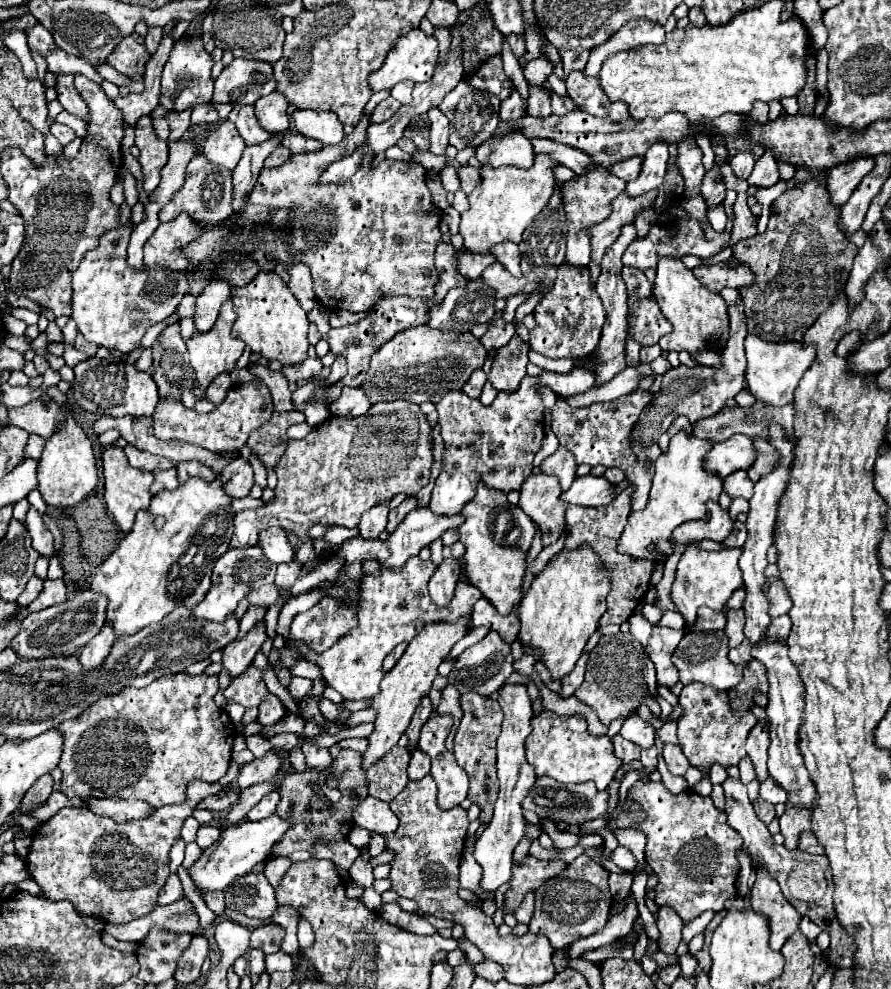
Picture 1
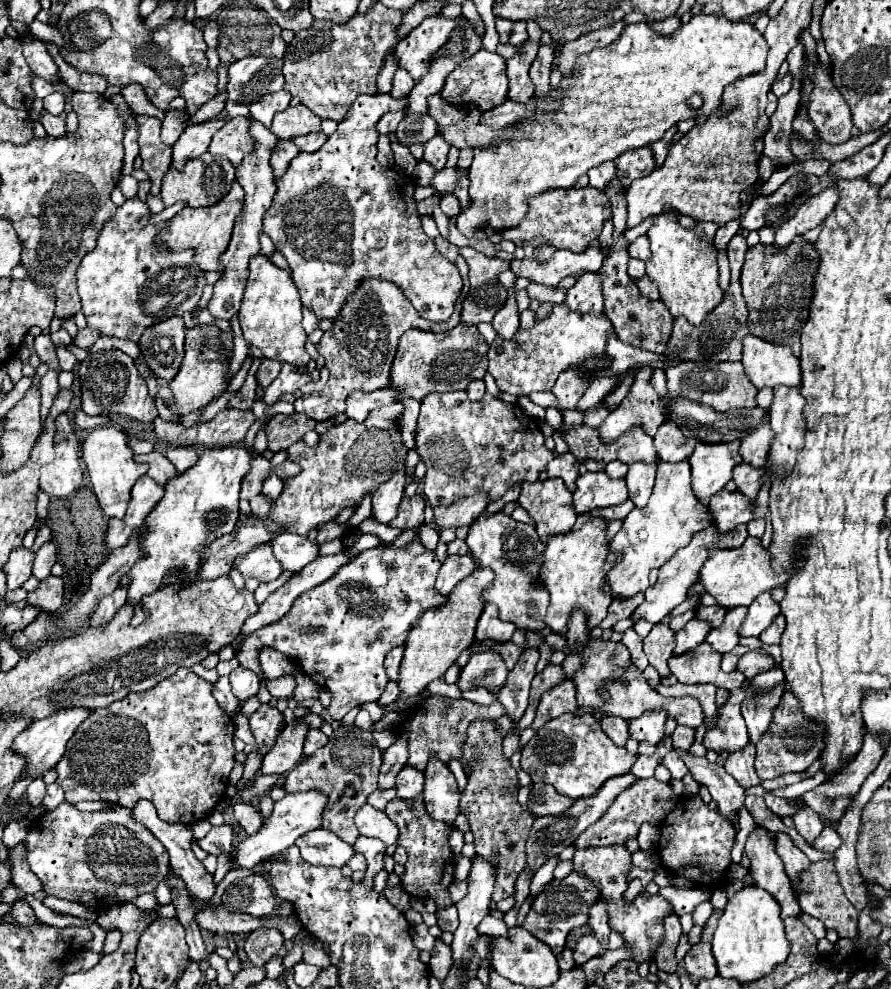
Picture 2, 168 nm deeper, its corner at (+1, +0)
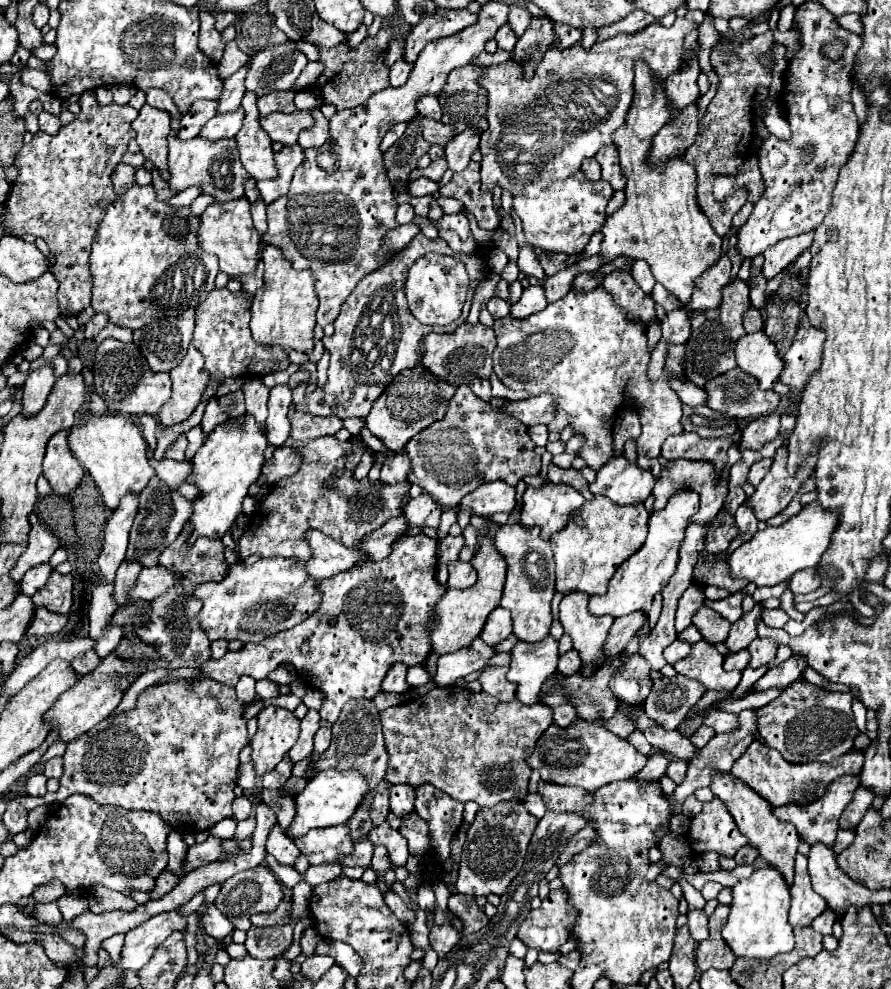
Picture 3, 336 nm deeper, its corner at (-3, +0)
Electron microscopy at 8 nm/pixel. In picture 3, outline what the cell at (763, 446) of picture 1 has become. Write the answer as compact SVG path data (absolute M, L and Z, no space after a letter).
M768 414L750 420L750 424L744 428L742 436L742 450L760 450L766 442L774 440L780 432L780 416L778 414Z

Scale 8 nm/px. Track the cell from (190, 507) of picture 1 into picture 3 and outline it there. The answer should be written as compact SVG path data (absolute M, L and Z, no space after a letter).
M252 414L230 418L206 438L204 446L192 460L194 470L188 478L188 482L202 490L202 496L194 502L194 514L188 520L188 524L194 526L188 544L192 544L198 536L212 540L222 538L222 534L236 522L236 516L242 512L242 500L248 494L248 486L256 482L262 472L266 446L264 426L258 424Z

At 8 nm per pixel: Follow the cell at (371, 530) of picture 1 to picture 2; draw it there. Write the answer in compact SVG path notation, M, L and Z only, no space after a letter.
M398 472L372 494L372 516L378 522L390 524L390 520L396 518L398 506L404 496L404 484L406 484L406 480L404 480L402 472Z

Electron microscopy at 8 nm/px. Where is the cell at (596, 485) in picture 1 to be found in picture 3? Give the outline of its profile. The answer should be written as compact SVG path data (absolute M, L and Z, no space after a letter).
M618 456L596 474L596 482L590 484L590 492L602 494L616 504L634 504L644 502L654 484L656 480L650 470L642 470L636 462Z

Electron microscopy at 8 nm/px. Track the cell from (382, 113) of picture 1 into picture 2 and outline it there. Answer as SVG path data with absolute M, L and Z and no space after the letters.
M386 112L380 120L378 120L378 124L376 124L376 128L378 128L378 132L380 134L388 134L388 132L392 132L392 130L396 130L396 126L398 126L398 122L404 118L404 112Z

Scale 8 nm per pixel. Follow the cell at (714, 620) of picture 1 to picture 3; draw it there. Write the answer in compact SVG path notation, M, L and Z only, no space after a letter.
M674 640L670 646L664 648L664 658L668 664L676 664L678 660L682 660L684 656L688 656L690 652L690 644L688 642L682 642L682 640Z

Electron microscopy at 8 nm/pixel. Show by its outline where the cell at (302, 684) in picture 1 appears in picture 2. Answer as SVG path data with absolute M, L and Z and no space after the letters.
M284 674L284 676L276 678L276 680L266 680L266 686L268 686L268 692L274 698L290 698L294 688L296 688L296 680L294 680L294 676Z

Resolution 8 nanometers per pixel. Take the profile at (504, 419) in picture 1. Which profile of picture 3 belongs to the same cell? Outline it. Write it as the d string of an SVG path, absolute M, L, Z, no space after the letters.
M460 386L456 390L448 416L408 440L406 452L412 462L408 482L424 488L424 492L428 492L444 508L458 506L466 494L484 482L502 480L516 486L520 478L530 474L538 476L542 470L540 456L534 454L534 442L528 436L528 428L524 428L524 424L516 424L516 420L508 420L502 412L496 412L490 402L474 396L470 386Z

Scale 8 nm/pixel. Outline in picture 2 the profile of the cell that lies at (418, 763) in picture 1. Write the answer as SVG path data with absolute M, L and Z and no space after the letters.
M404 766L400 774L396 776L396 790L398 798L414 798L422 792L424 788L424 772L412 766Z

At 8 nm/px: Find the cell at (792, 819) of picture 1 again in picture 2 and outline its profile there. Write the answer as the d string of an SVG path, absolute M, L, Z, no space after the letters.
M786 832L776 834L776 852L784 862L788 876L794 878L794 882L800 878L802 872L808 872L808 868L810 868L808 856L792 842L792 838Z

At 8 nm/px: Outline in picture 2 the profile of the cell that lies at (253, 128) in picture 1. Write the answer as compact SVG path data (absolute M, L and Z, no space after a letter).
M250 117L250 136L254 140L254 148L252 152L248 152L240 164L240 168L236 170L236 180L240 180L244 192L246 192L246 198L244 198L244 208L240 212L240 216L236 218L236 226L234 226L234 234L232 234L232 240L226 248L226 252L220 256L220 262L226 264L224 270L220 272L222 276L218 278L218 282L214 284L214 294L208 302L208 312L218 318L218 320L230 320L238 308L240 308L240 300L242 300L242 292L244 292L244 276L246 276L246 268L248 268L248 260L252 254L258 254L260 252L260 242L258 242L258 236L262 232L262 220L264 220L264 214L266 210L270 208L272 204L272 196L276 192L276 186L274 186L274 172L268 164L270 160L270 154L272 154L272 148L276 146L278 138L274 136L274 132L270 128L264 128L260 122Z

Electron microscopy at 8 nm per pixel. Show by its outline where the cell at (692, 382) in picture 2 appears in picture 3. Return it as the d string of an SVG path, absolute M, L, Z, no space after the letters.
M728 370L724 376L706 384L708 406L732 418L756 418L776 410L780 396L774 390L760 390L758 380L740 372Z

